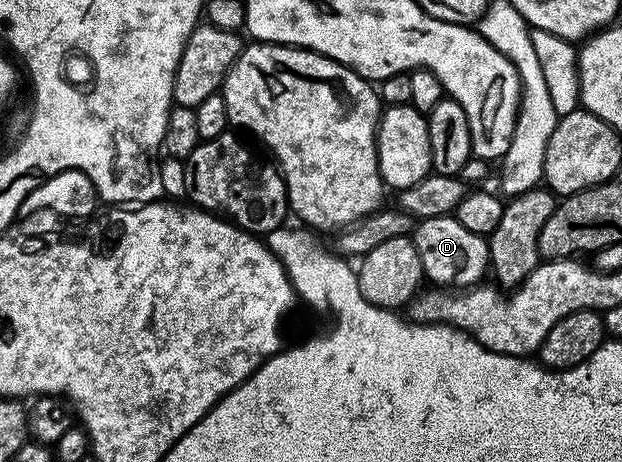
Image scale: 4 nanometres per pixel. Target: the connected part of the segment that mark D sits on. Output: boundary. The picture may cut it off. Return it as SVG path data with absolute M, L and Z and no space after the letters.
M454 215L425 218L418 221L413 228L413 239L417 254L421 258L424 277L432 285L442 286L448 290L470 288L482 281L489 272L490 250L484 237L465 230Z

